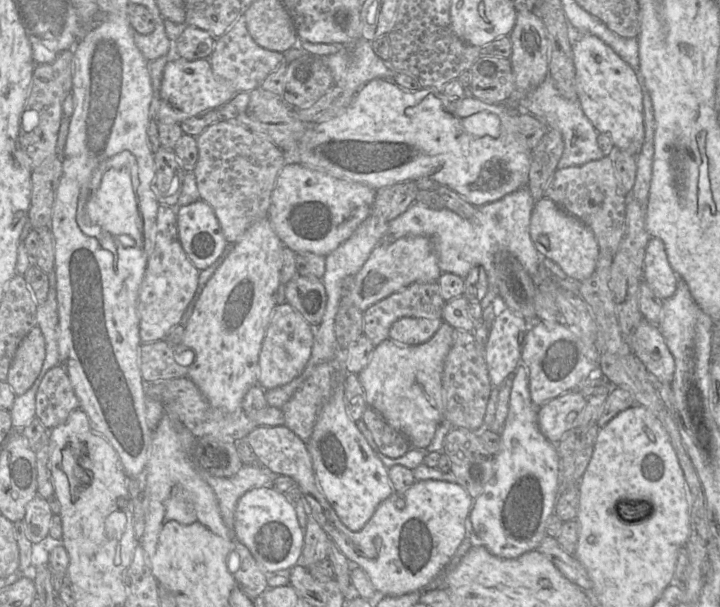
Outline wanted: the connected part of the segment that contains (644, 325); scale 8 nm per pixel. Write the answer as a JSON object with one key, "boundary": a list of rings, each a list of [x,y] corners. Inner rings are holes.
{"boundary":[[[642,319],[631,336],[630,347],[657,383],[671,383],[675,370],[674,358],[657,325]]]}

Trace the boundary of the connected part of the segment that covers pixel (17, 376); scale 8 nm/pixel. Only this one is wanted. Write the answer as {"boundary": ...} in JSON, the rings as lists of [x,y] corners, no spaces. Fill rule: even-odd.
{"boundary":[[[36,325],[19,344],[8,371],[6,381],[16,396],[32,387],[41,372],[45,357],[45,338]]]}

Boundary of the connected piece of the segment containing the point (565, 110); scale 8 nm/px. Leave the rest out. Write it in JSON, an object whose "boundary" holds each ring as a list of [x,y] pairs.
{"boundary":[[[549,72],[539,86],[525,95],[514,96],[512,102],[517,105],[520,111],[530,113],[544,122],[548,128],[561,133],[564,140],[564,151],[557,169],[580,166],[590,161],[599,160],[604,156],[597,143],[599,132],[587,119],[578,101],[568,100],[559,93],[552,78],[549,76]]]}

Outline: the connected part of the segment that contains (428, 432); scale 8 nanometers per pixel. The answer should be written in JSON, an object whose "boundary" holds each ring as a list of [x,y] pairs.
{"boundary":[[[443,322],[431,339],[418,345],[395,342],[390,338],[375,346],[367,366],[357,374],[368,407],[401,432],[415,449],[426,449],[444,418],[442,372],[453,344],[454,328]]]}

